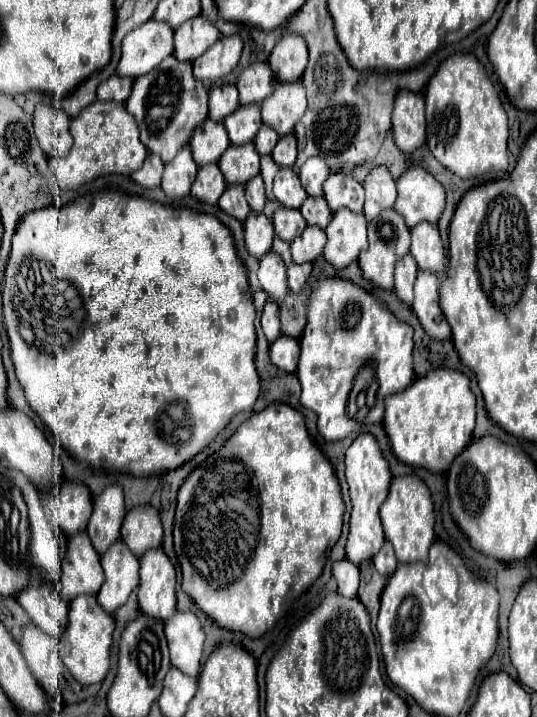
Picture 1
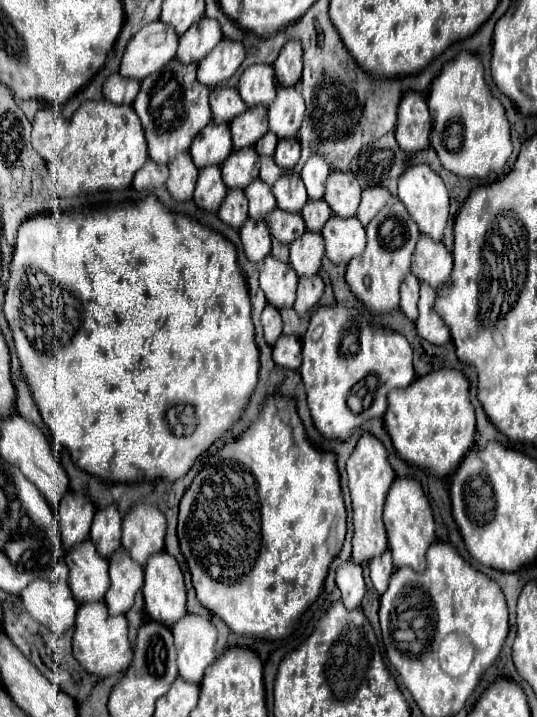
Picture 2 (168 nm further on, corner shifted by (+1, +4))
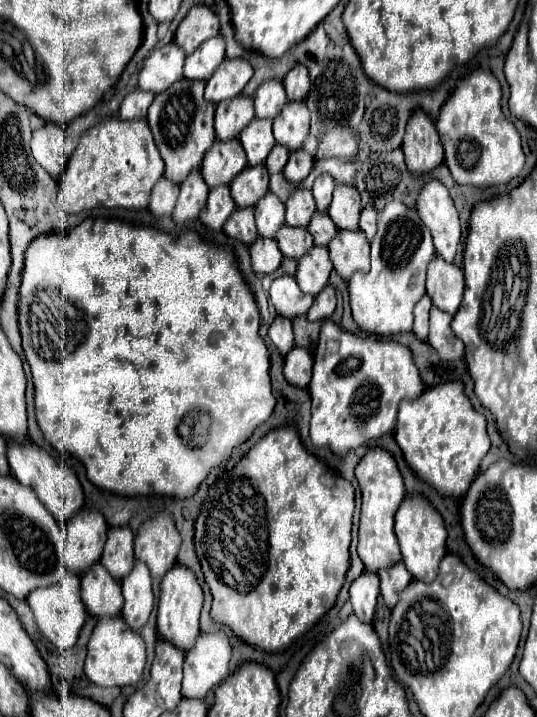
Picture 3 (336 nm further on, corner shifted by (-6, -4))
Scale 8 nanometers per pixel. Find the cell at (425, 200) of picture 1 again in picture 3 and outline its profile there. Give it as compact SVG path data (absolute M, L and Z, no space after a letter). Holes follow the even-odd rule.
M429 180L425 184L417 198L417 212L423 224L431 230L435 252L443 260L453 262L461 240L461 224L449 190L439 180Z

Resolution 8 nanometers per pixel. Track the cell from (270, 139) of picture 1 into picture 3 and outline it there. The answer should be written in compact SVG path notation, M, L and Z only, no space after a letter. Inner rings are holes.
M277 144L277 146L269 152L269 156L267 156L267 160L265 160L265 166L267 166L267 170L269 170L271 174L277 174L277 172L283 172L287 160L289 160L289 150Z

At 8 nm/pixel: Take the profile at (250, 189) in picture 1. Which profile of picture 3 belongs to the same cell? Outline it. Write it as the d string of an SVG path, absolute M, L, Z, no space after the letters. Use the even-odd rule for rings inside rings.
M269 192L259 204L255 204L255 222L259 236L275 238L277 230L285 224L285 204Z

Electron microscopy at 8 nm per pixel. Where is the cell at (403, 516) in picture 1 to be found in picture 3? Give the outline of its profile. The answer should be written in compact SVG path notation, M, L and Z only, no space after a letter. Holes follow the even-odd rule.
M421 496L405 498L395 514L395 534L401 546L405 568L413 574L415 580L433 582L439 574L439 562L447 554L447 548L445 548L447 530L445 530L441 514Z

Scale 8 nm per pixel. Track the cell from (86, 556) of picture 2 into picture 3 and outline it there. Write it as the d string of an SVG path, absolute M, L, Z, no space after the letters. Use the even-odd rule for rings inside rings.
M95 562L87 572L83 572L81 596L87 612L95 618L115 618L121 614L121 584L111 578L101 562Z

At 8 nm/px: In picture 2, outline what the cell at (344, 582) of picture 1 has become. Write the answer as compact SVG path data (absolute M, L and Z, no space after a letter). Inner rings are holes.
M352 560L344 562L336 570L336 586L342 592L342 602L346 608L358 608L360 600L366 592L366 584L362 578L362 568Z

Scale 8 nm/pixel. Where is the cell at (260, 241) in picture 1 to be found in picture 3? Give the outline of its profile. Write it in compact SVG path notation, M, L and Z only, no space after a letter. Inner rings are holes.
M259 236L251 246L251 262L253 262L253 272L257 276L273 274L281 266L281 260L283 254L275 240L267 240Z

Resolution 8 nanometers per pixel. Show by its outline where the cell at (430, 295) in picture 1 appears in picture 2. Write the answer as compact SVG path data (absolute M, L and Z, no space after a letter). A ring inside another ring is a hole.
M426 282L420 284L420 302L418 302L418 320L416 320L416 328L420 332L420 336L424 340L428 340L430 344L436 346L444 346L450 342L450 332L448 326L440 320L436 308L434 308L434 300L436 300L436 292L434 288L430 288Z

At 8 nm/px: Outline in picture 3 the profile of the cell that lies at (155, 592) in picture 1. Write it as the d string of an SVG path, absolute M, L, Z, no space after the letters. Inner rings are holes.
M175 564L167 576L161 580L161 594L159 594L159 612L157 612L157 632L159 638L171 642L175 648L187 652L195 646L199 636L199 614L203 606L203 590L189 568Z

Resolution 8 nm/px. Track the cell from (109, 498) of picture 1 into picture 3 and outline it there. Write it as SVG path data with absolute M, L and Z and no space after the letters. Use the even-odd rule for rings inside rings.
M117 526L109 530L107 544L101 556L101 564L109 570L109 574L115 580L123 580L131 572L135 564L133 532L127 526Z

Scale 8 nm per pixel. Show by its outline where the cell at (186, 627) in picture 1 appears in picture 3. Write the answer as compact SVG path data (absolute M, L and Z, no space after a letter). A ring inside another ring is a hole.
M223 632L199 634L191 652L185 654L183 664L183 696L205 700L219 682L229 676L231 644Z

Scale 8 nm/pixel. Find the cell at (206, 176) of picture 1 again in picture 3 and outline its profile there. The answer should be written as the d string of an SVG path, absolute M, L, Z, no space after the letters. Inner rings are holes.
M229 186L223 188L213 188L207 198L207 206L199 214L199 220L209 228L209 230L221 230L225 220L231 216L235 210L235 202L229 194Z

